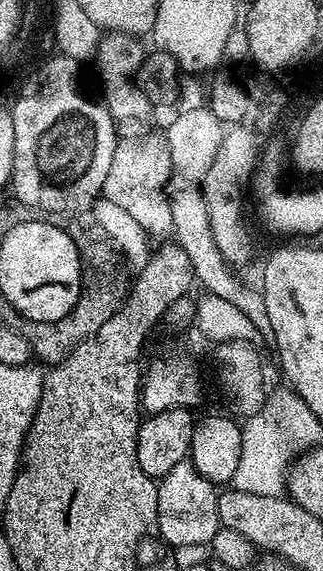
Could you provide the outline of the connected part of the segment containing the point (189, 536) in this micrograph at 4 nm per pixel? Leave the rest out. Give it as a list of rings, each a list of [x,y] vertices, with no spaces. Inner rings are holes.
[[[190,460],[183,461],[173,466],[168,474],[158,479],[159,495],[157,496],[157,524],[159,535],[168,547],[177,546],[207,546],[219,529],[217,516],[216,483],[205,480],[193,468]]]

